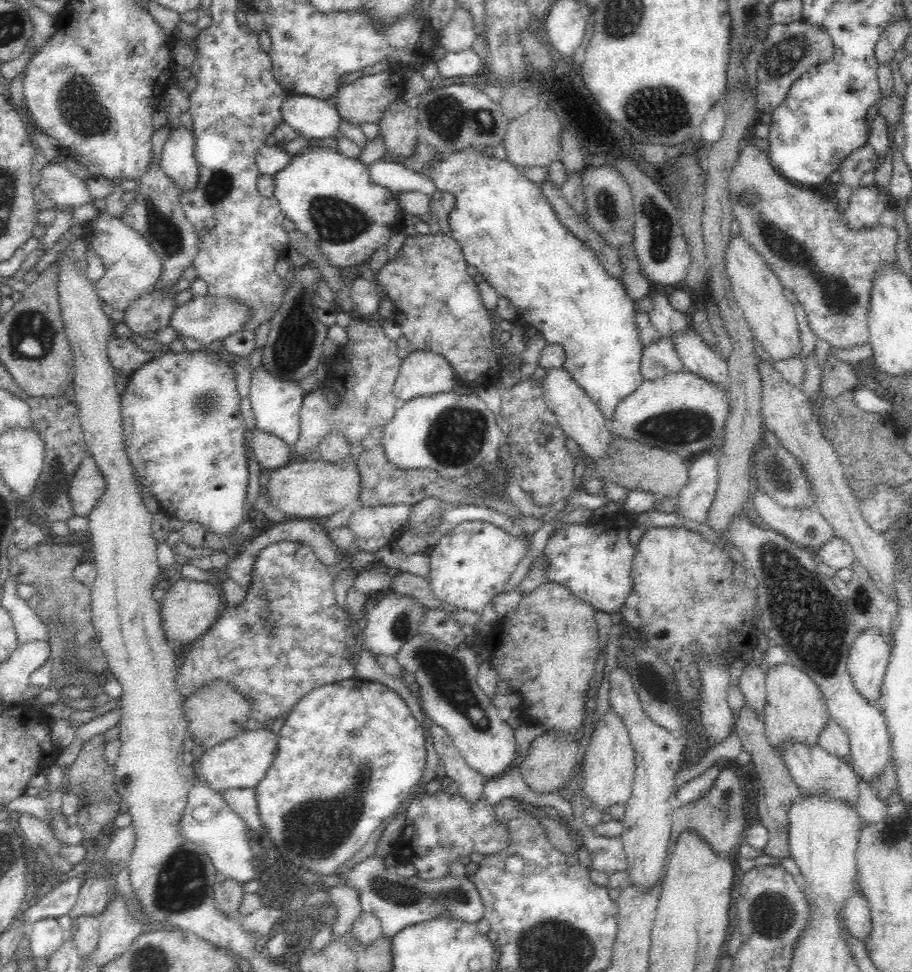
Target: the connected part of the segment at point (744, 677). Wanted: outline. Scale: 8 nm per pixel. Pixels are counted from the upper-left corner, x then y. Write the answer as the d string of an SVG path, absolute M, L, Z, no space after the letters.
M748 662L739 678L738 686L745 696L747 707L763 719L766 706L766 681L760 667Z

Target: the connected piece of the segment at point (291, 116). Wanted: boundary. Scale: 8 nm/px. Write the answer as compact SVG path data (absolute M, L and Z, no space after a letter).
M290 93L281 111L283 121L307 139L335 136L343 120L336 105L308 95Z

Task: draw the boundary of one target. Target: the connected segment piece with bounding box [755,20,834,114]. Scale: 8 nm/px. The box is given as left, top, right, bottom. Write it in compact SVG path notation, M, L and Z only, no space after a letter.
M802 20L790 24L772 24L761 42L760 64L756 71L755 107L761 113L772 112L789 91L789 86L810 67L820 66L834 58L833 43L823 28Z

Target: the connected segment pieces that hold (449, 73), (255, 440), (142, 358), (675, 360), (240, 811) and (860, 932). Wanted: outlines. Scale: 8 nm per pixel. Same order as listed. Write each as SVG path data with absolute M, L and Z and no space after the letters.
M472 47L459 50L448 51L442 60L437 62L438 78L456 78L456 76L474 76L485 69L480 56Z
M256 429L251 439L252 455L262 471L270 472L288 464L290 445L276 435Z
M112 340L108 342L107 355L116 372L130 375L131 372L157 355L155 351L142 351L133 340Z
M663 339L642 348L640 356L640 373L645 380L654 380L668 373L677 373L683 368L683 362L678 356L670 339Z
M234 788L223 792L229 808L238 814L249 831L262 832L263 823L255 788Z
M858 890L846 899L843 916L852 936L861 940L865 945L865 940L871 931L871 914L866 897Z

